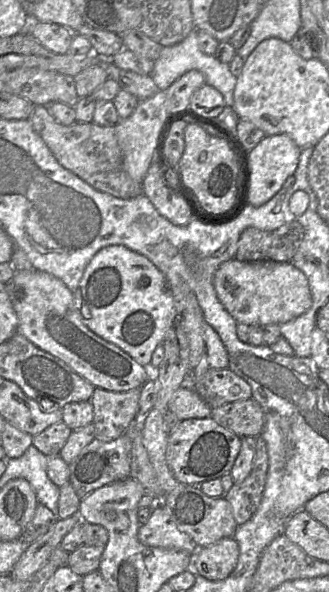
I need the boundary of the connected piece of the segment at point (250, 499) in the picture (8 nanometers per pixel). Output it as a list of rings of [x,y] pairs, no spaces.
[[[256,437],[256,453],[250,474],[241,483],[235,483],[224,498],[232,507],[238,525],[247,522],[257,511],[265,489],[268,474],[268,453],[265,441]]]

